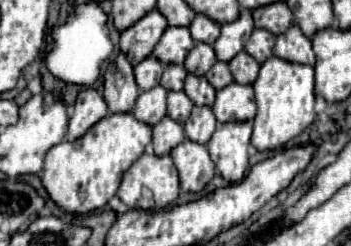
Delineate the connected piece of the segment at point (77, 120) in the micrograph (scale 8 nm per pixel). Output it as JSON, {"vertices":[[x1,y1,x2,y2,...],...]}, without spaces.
{"vertices":[[95,88,81,90,77,96,77,102,73,104,73,116,69,118,67,140,77,140,81,134,85,134,85,130,89,130,89,126,99,122,107,114,109,114,109,108,99,90]]}

